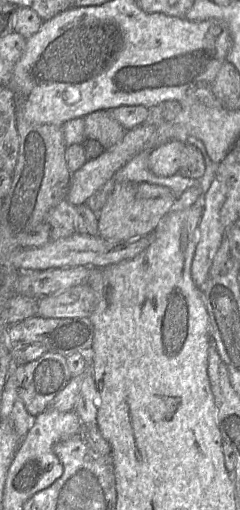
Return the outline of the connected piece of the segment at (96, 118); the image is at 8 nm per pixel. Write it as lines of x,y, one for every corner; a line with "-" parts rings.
97,110
84,117
86,138
98,140
104,150
115,146
126,129
114,119
108,110

